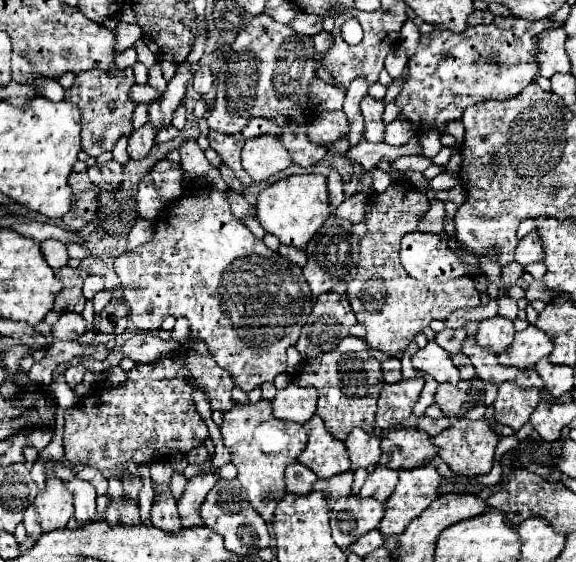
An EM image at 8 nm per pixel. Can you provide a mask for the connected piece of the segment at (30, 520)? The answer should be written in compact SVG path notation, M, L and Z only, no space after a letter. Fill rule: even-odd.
M47 478L47 488L41 490L35 502L25 510L25 530L31 540L39 540L45 532L63 530L73 516L73 496L57 478Z

